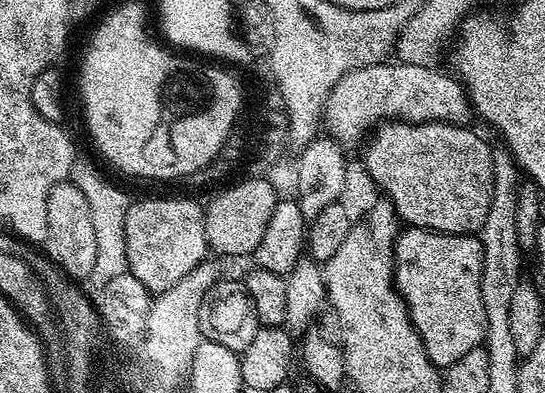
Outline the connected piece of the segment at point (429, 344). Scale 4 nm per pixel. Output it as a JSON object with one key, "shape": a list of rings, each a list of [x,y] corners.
{"shape":[[[405,226],[396,236],[396,290],[408,306],[408,315],[416,327],[425,351],[436,368],[445,369],[485,342],[486,310],[482,303],[483,249],[476,235],[447,235],[427,231],[425,227]]]}

